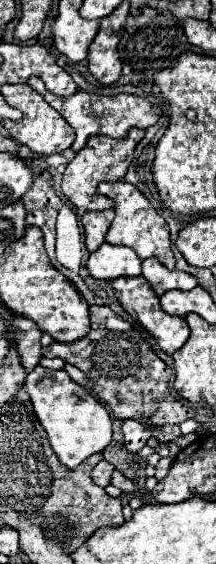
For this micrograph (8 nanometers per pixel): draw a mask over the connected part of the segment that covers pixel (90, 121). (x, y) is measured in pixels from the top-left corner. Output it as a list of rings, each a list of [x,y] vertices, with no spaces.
[[[32,76],[28,80],[28,84],[54,108],[60,112],[60,116],[74,128],[76,132],[76,140],[72,144],[72,150],[82,150],[86,140],[90,136],[96,136],[96,134],[104,134],[104,136],[110,136],[110,138],[126,138],[128,132],[132,128],[150,128],[152,124],[158,122],[160,118],[160,110],[154,108],[146,98],[140,98],[140,96],[134,96],[134,94],[118,94],[118,96],[98,96],[98,94],[88,94],[88,92],[76,92],[72,94],[70,98],[64,98],[64,96],[54,96],[52,92],[46,90],[44,82],[36,76]]]

